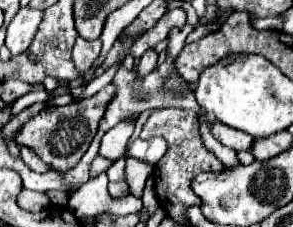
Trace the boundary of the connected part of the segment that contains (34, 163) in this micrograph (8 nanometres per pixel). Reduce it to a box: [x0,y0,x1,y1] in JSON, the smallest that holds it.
[20,146,50,172]

